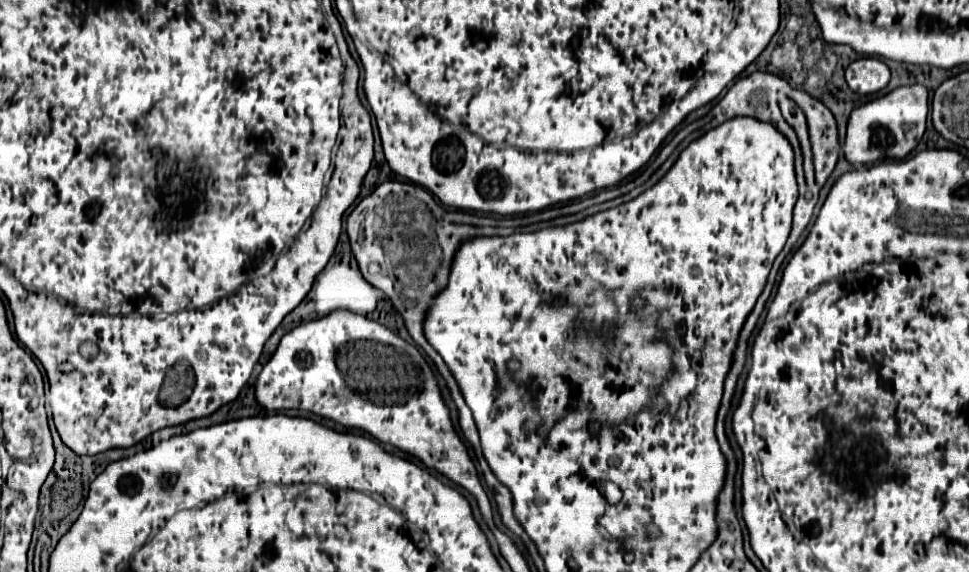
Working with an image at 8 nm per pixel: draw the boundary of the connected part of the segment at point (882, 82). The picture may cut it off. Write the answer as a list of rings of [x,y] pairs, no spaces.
[[[875,57],[857,59],[845,69],[845,81],[849,89],[859,95],[871,95],[881,91],[883,87],[887,87],[889,79],[891,79],[889,67]]]

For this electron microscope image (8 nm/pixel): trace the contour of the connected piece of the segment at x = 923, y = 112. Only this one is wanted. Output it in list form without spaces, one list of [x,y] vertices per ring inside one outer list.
[[[923,85],[899,87],[883,97],[877,97],[861,107],[857,107],[847,125],[845,137],[845,157],[853,165],[867,165],[879,163],[887,159],[905,159],[921,141],[925,133],[925,119],[927,119],[927,89]]]

